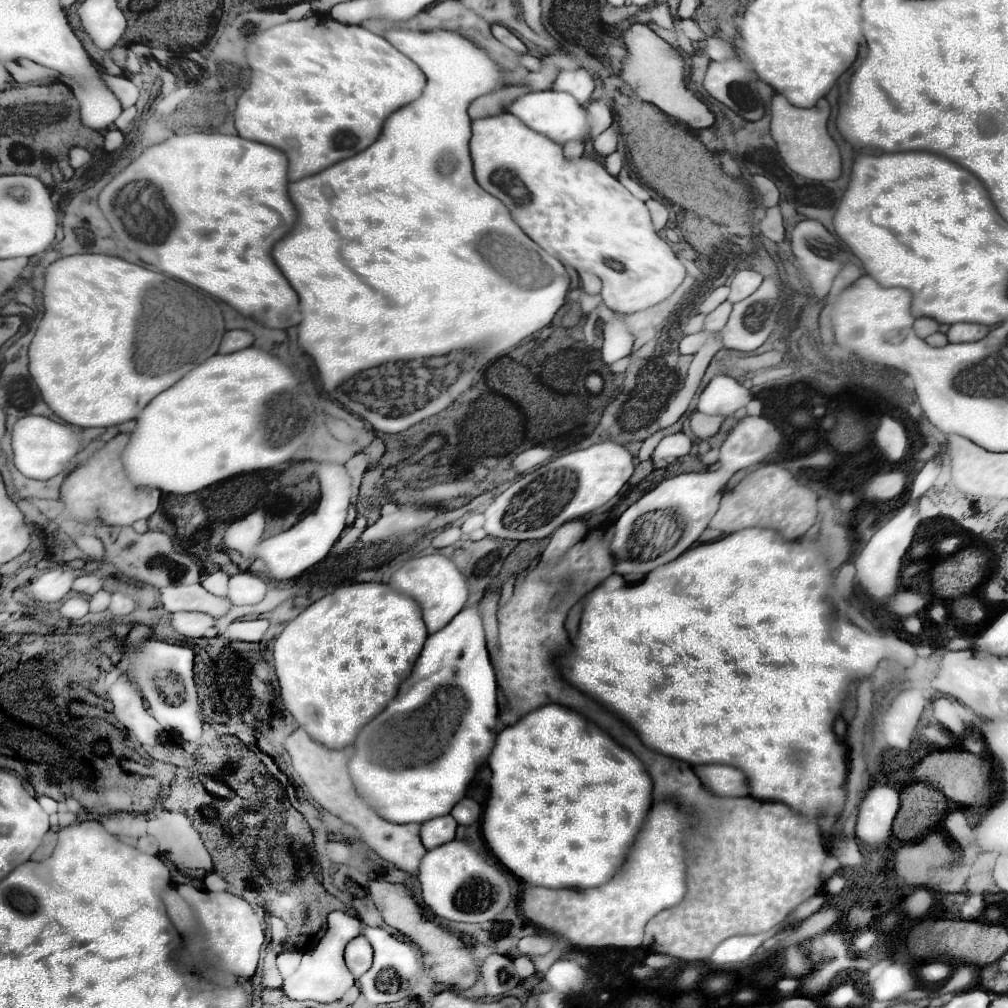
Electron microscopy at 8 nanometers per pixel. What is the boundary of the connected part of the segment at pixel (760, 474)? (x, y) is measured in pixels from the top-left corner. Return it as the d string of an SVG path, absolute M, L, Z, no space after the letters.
M767 463L751 471L737 487L727 491L721 499L721 507L711 519L709 527L721 533L735 533L747 527L765 527L785 533L785 539L803 537L817 517L817 493L801 485L791 471L779 463Z

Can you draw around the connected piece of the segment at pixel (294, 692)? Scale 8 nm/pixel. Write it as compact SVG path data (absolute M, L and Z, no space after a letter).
M385 583L343 585L289 621L275 641L281 699L317 743L343 749L397 695L425 639L419 603L409 595Z

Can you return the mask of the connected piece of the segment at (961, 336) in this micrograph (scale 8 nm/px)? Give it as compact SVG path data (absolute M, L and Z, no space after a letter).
M955 323L947 331L947 337L949 337L949 343L965 343L965 341L979 341L989 331L991 327L979 325L979 323Z

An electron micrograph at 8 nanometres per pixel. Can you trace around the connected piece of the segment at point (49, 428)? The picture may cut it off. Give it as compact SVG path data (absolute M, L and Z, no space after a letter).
M27 415L19 419L13 427L13 455L15 455L15 467L31 479L51 479L59 473L63 473L71 461L77 457L81 451L81 441L79 435L67 425L67 423L57 423L49 417L39 417L39 415Z

